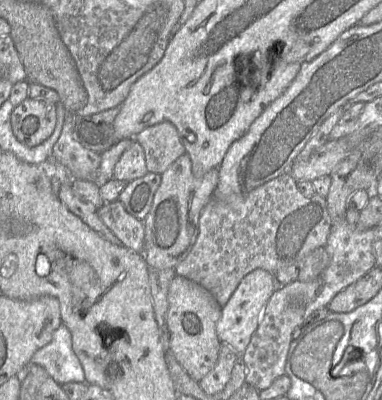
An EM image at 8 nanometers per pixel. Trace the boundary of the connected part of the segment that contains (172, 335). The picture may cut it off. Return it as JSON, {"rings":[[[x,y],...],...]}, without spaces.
{"rings":[[[175,275],[170,282],[167,300],[169,351],[190,378],[199,383],[218,360],[221,341],[216,334],[216,324],[221,317],[222,306],[203,286],[178,275]]]}

